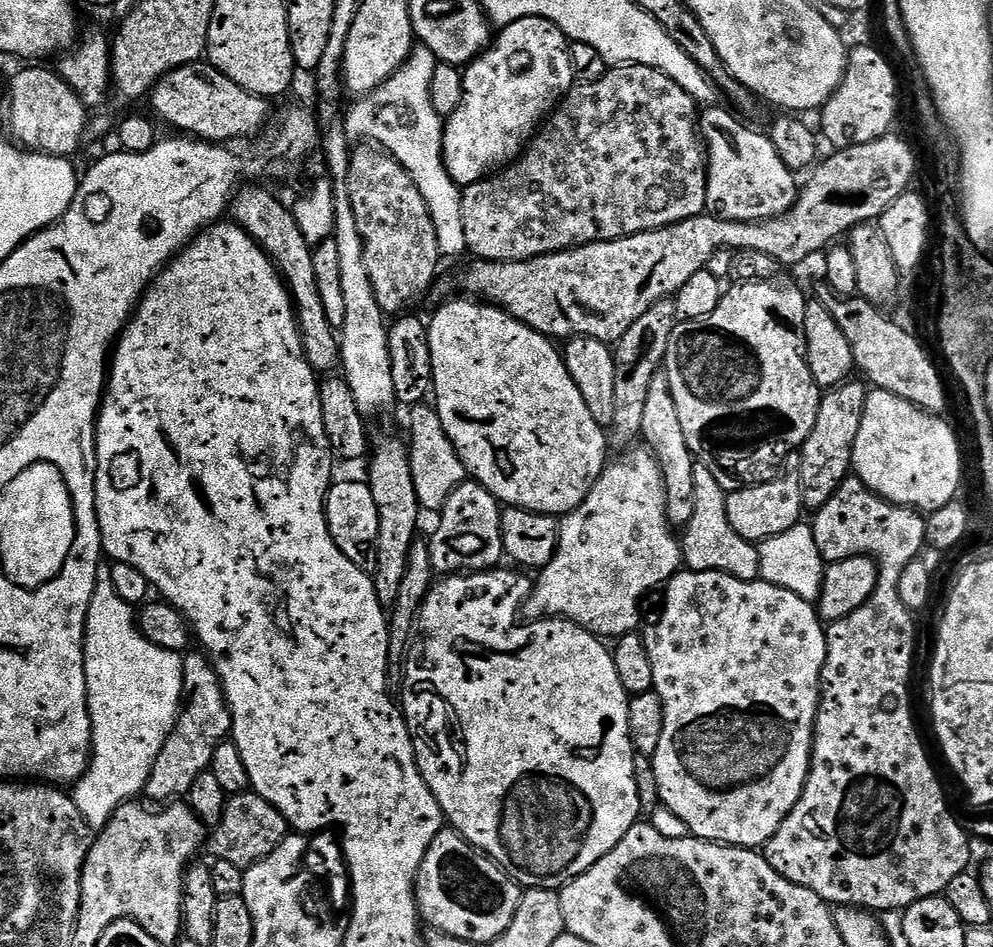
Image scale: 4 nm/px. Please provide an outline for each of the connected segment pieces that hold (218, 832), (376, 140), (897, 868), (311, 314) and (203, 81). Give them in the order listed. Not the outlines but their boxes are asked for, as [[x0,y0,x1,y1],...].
[[210,791,290,869],[344,46,466,257],[762,478,972,914],[230,182,340,373],[151,62,270,144]]

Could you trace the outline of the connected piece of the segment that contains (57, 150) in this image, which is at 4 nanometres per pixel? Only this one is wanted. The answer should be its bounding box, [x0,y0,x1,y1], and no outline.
[8,66,90,157]

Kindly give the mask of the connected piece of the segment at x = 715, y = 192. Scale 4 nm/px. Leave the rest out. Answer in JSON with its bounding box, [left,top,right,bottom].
[698,107,797,220]

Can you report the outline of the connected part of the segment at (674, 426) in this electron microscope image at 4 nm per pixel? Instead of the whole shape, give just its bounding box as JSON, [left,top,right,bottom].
[642,371,694,526]

